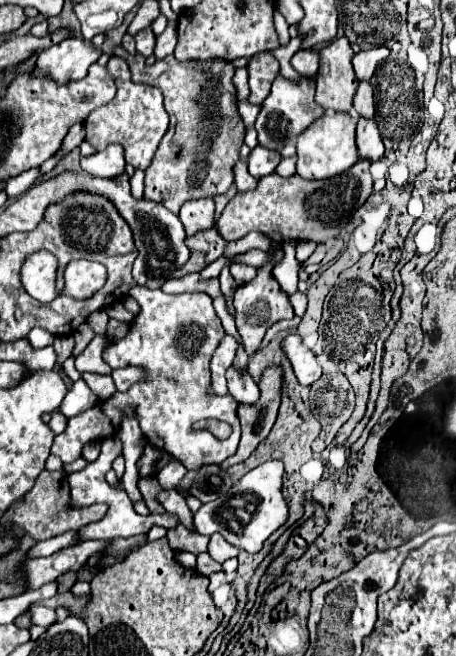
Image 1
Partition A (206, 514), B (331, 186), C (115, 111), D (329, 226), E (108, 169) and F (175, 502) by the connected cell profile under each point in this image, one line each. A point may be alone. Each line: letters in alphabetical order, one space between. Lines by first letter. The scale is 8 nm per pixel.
A
B D
C
E
F

